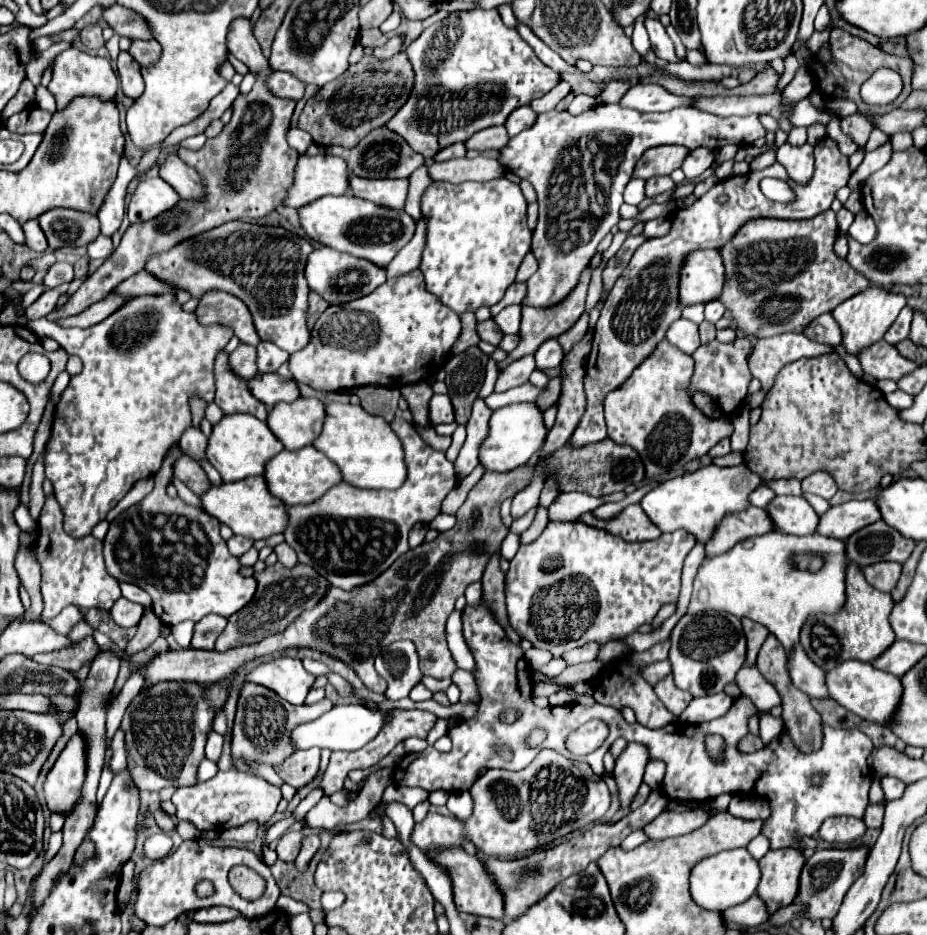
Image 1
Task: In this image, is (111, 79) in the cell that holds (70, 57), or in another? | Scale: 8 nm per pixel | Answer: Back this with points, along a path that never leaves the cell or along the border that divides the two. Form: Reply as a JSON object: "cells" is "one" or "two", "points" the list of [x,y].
{"cells":"one","points":[[87,77]]}

